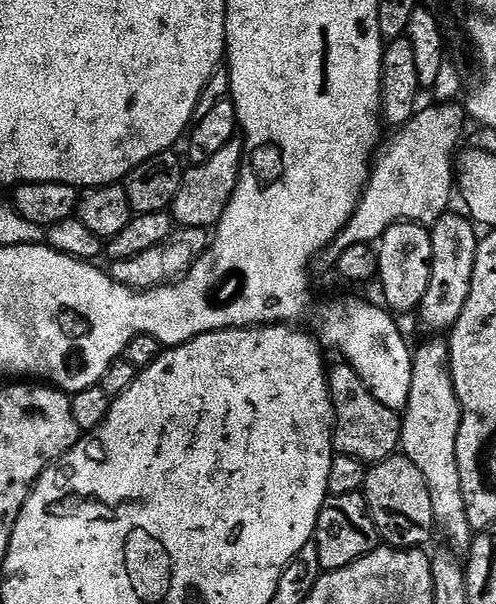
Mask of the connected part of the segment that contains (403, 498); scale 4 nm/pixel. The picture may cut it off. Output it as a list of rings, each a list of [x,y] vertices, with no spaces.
[[[397,454],[371,465],[365,471],[362,491],[370,518],[374,518],[376,533],[387,547],[423,549],[428,546],[424,544],[431,542],[436,528],[434,506],[430,502],[430,490],[426,490],[426,478],[422,478],[422,470],[418,470],[408,456]]]

